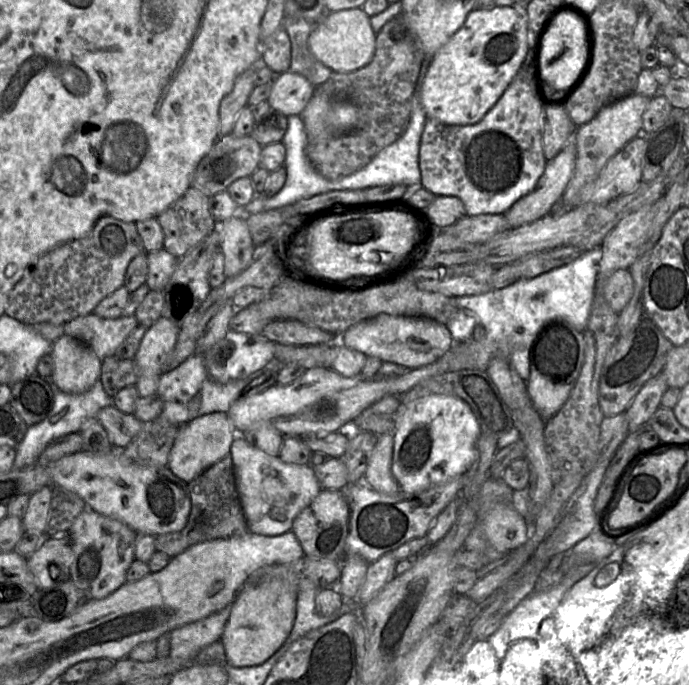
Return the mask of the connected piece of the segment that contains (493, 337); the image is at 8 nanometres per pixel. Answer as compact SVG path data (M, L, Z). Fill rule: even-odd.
M596 247L583 252L580 257L570 264L555 268L533 278L521 279L500 289L492 289L490 292L453 297L456 301L456 313L446 324L454 343L464 343L462 347L473 347L474 367L465 369L477 369L486 371L489 362L496 355L505 358L525 382L530 376L530 349L541 325L552 319L560 318L570 323L575 329L583 332L587 326L592 301L594 297L599 264L602 259L602 248ZM476 325L480 325L487 333L485 343L477 343L472 340Z

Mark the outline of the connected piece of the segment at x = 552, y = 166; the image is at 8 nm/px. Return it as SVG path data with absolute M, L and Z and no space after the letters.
M573 136L553 159L546 162L534 189L504 213L512 228L534 222L551 212L571 180L575 162L576 145Z

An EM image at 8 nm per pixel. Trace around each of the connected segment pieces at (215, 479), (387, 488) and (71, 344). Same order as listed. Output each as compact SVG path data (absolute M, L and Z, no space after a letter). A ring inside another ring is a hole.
M231 454L204 470L188 483L188 488L191 510L185 527L178 532L157 536L155 540L156 551L164 552L173 558L193 545L217 539L238 537L250 532L236 487Z
M394 433L378 436L364 480L369 487L379 493L398 494L400 486L392 472Z
M63 335L53 343L51 381L63 392L82 394L101 379L102 360L79 340Z

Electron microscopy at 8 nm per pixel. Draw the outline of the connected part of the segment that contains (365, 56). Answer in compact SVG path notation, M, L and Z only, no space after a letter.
M362 8L326 12L314 24L308 44L313 55L335 73L356 71L368 65L373 59L376 34L370 24L370 17Z

